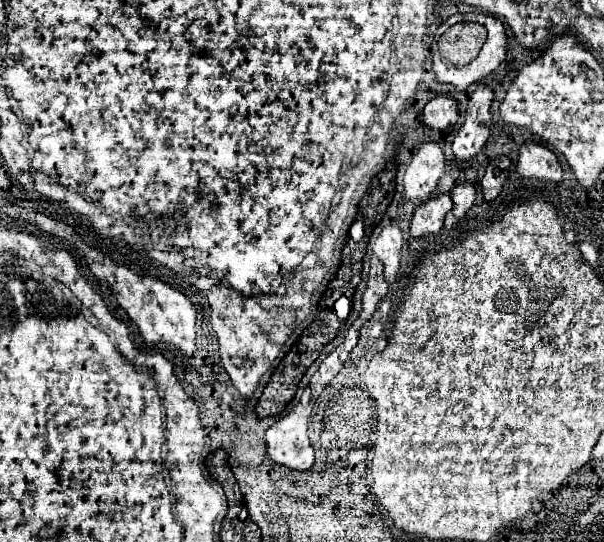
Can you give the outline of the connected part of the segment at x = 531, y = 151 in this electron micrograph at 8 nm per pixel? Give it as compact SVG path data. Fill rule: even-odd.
M525 142L519 148L517 174L519 176L533 176L539 180L561 182L563 168L561 168L557 156L547 146L537 144L537 142Z

